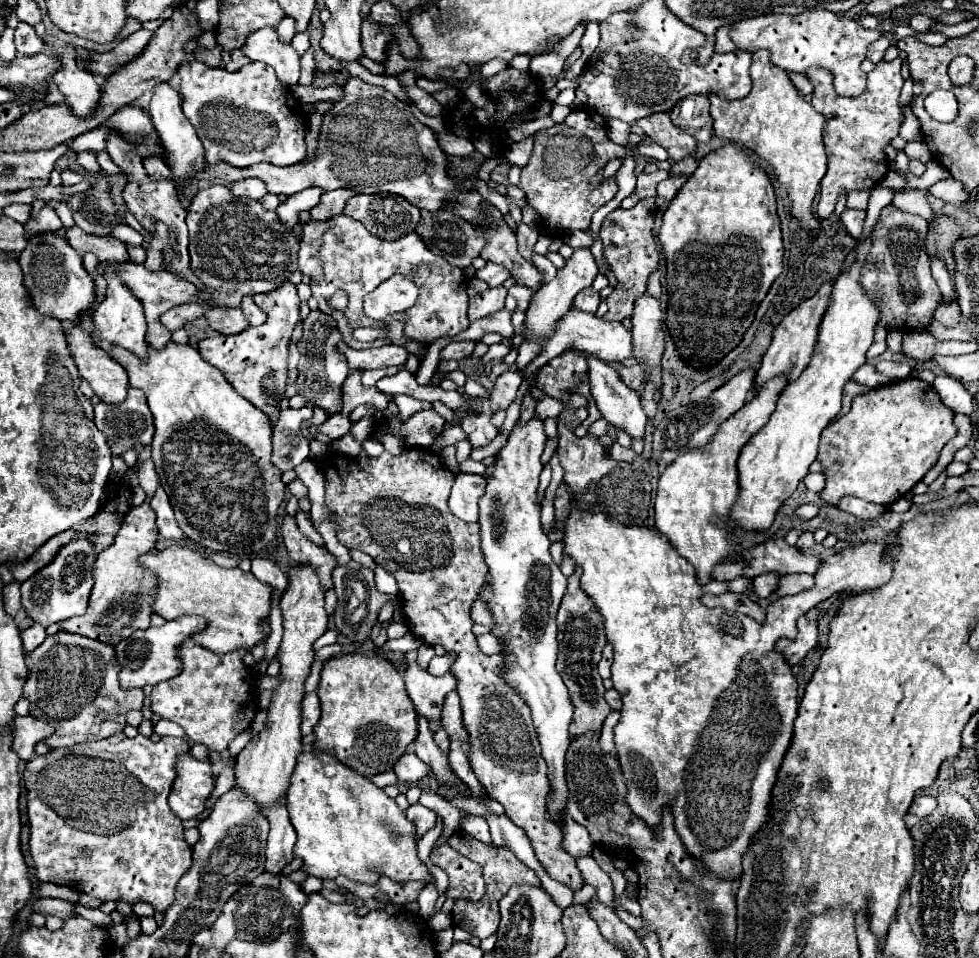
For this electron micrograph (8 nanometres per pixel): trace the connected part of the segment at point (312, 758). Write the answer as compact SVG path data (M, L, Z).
M300 753L294 769L292 789L288 789L286 797L290 821L298 833L294 855L304 861L302 871L306 871L308 875L318 879L336 879L344 875L346 879L356 883L376 883L380 875L386 875L394 881L434 881L430 869L418 859L414 823L406 819L396 801L390 799L380 787L376 787L370 779L358 775L356 771L348 769L346 765L338 763L332 755L322 753L322 757L318 757L312 753Z

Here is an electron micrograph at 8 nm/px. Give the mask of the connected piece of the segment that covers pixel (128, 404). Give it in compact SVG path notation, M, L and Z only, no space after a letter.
M128 387L122 403L96 403L94 423L104 435L118 435L142 445L150 445L154 437L154 419L146 405L146 395L134 387Z

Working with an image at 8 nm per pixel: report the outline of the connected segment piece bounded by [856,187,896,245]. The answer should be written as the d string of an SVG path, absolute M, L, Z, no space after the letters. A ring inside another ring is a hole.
M876 187L876 189L872 191L872 197L870 197L870 203L868 203L868 209L866 209L868 217L866 217L866 223L864 223L864 231L862 231L860 239L856 241L856 245L858 245L858 243L864 243L864 241L868 239L868 235L870 235L872 229L874 229L874 225L878 223L878 215L880 215L882 207L886 207L886 205L892 203L894 193L896 193L894 189L884 189L884 187Z

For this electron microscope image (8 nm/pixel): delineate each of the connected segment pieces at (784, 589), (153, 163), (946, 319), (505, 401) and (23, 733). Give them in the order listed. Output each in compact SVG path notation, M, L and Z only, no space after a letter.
M792 573L792 575L780 575L778 585L776 585L776 595L786 597L786 595L796 595L800 591L806 591L814 585L812 575L806 573Z
M156 157L144 159L144 169L150 175L150 179L154 179L154 181L162 181L162 179L170 179L172 177L172 171L168 169L168 165L164 161L156 159Z
M942 299L942 305L938 305L938 309L934 311L934 319L940 321L940 323L944 323L944 325L958 325L958 321L960 321L958 313L960 311L958 311L958 305L954 301L946 303Z
M506 371L496 379L494 391L490 393L490 409L494 413L508 409L508 405L516 399L516 391L522 385L522 379L524 375L520 371Z
M30 715L26 717L16 717L14 719L14 739L12 739L12 749L18 753L20 759L30 761L34 757L34 747L38 741L44 741L46 737L50 737L54 733L54 727L34 719Z

